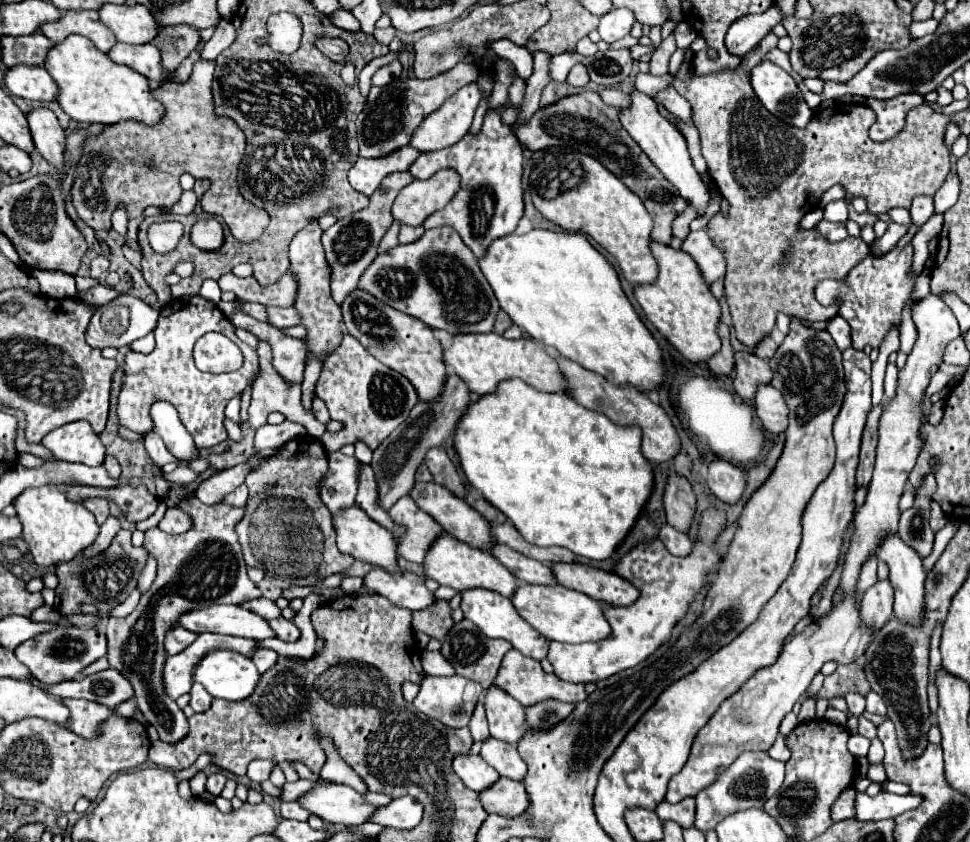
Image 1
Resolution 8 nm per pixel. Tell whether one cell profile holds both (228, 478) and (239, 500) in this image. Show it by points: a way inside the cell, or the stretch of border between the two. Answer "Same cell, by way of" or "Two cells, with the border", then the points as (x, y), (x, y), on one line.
Two cells, with the border (222, 502), (225, 495), (232, 493), (237, 487), (239, 487), (239, 485), (244, 484)

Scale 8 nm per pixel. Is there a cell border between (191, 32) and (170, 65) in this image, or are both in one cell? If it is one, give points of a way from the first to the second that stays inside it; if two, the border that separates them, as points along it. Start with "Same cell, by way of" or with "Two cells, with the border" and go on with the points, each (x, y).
Same cell, by way of (178, 59)

